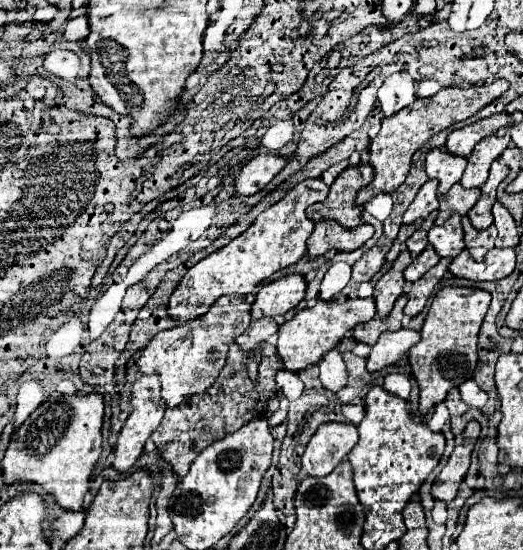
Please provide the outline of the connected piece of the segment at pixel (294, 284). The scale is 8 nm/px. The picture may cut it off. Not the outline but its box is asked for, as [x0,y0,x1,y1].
[251,274,307,320]

